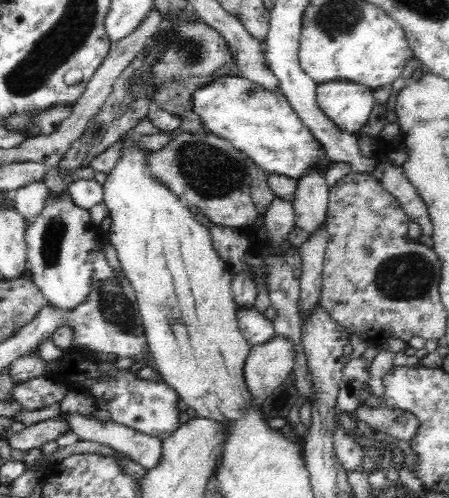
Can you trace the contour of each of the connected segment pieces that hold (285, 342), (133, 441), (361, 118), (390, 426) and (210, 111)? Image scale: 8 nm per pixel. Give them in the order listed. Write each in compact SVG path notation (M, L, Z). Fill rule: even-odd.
M274 335L265 345L252 347L243 367L250 404L262 405L289 378L293 364L294 345L288 337Z
M59 414L78 439L98 442L130 457L134 463L150 471L160 462L162 440L148 437L142 433L114 423L102 422L82 414Z
M341 79L319 83L316 100L322 112L348 134L358 133L368 122L375 104L369 86Z
M363 404L353 413L359 421L373 428L374 432L384 432L398 440L404 440L404 442L412 441L420 426L416 415L410 415L410 413L398 409L369 408Z
M225 76L209 82L193 94L193 111L217 137L230 142L268 174L300 179L310 169L328 170L333 162L324 146L304 126L284 94L266 90L245 76Z

